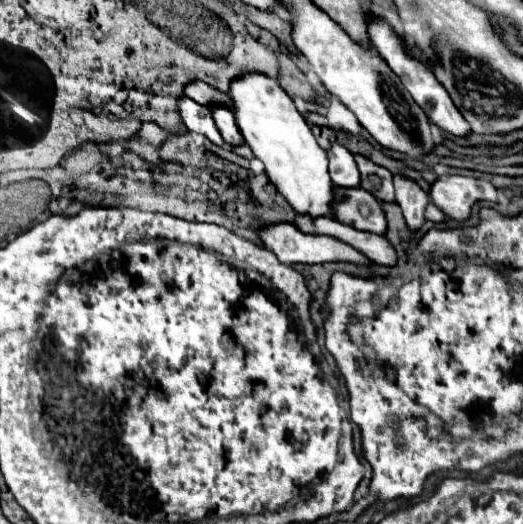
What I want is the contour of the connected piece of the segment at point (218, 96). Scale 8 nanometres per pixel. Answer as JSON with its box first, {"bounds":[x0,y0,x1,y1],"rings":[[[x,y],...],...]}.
{"bounds":[184,80,232,108],"rings":[[[200,80],[186,85],[184,94],[206,107],[210,106],[210,104],[222,104],[222,106],[232,108],[232,100],[227,94]]]}

